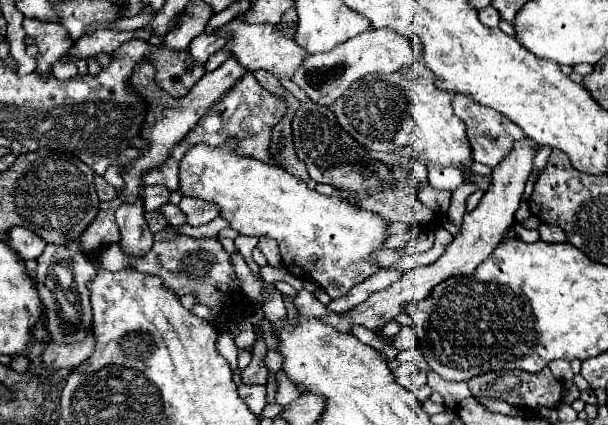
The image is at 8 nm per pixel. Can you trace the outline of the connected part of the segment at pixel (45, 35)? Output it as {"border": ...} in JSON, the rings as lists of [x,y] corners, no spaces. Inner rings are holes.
{"border":[[[25,18],[23,28],[25,28],[27,36],[35,38],[35,44],[41,52],[41,58],[37,62],[39,64],[37,72],[45,72],[45,74],[51,72],[51,64],[57,62],[59,56],[73,46],[67,30],[61,24],[43,22],[43,20],[35,20],[35,18]]]}

